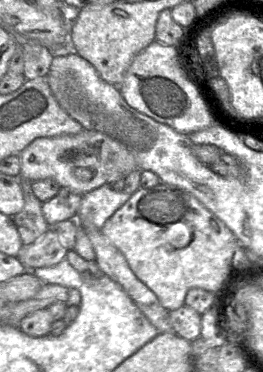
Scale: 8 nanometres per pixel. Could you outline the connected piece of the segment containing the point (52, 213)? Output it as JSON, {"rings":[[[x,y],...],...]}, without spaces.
{"rings":[[[61,188],[56,196],[42,204],[43,216],[51,227],[66,220],[76,220],[82,195],[68,188]]]}

